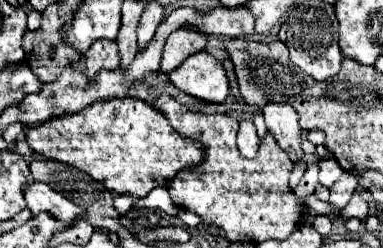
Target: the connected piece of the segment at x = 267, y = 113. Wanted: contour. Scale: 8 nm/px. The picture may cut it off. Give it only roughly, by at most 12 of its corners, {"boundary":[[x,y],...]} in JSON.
{"boundary":[[288,103],[262,107],[268,131],[298,163],[302,131]]}

